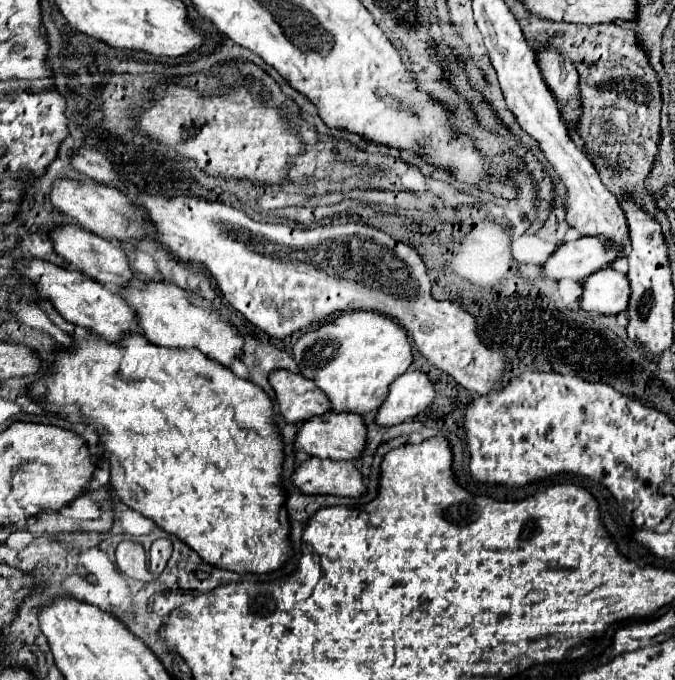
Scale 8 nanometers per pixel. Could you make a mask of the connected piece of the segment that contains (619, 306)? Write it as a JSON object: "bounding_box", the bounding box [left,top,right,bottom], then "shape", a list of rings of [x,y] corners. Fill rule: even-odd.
{"bounding_box":[580,267,630,315],"shape":[[[606,267],[590,275],[584,281],[584,295],[580,299],[580,307],[588,313],[602,315],[618,315],[626,311],[630,301],[630,281],[628,275]]]}

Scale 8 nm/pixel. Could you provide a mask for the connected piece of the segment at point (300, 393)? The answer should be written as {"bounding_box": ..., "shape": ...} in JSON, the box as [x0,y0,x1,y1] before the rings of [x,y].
{"bounding_box":[270,371,330,423],"shape":[[[272,371],[270,385],[276,391],[276,401],[282,409],[286,423],[304,423],[314,415],[324,415],[330,411],[330,401],[314,385],[314,381],[304,379],[300,373],[290,371]]]}

